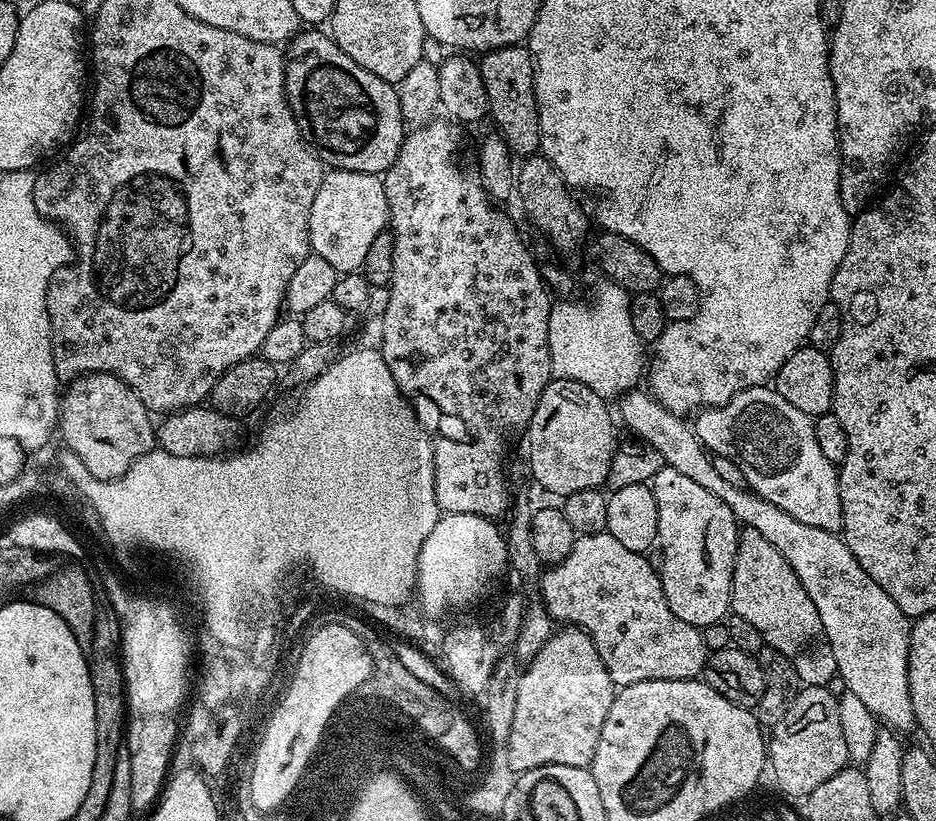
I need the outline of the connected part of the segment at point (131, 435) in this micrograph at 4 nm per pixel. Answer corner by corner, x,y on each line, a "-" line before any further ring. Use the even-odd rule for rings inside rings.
89,372
63,389
58,413
58,432
64,435
67,451
78,454
99,480
117,480
138,458
154,448
154,420
148,407
125,380
114,374

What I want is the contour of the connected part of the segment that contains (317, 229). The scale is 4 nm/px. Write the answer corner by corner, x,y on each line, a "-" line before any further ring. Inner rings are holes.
341,168
325,171
314,206
310,206
308,243
315,255
326,258
338,274
359,273
374,238
387,228
386,190
379,175

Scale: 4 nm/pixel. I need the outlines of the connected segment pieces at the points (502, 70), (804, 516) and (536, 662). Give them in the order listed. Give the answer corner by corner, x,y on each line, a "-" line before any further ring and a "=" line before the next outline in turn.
523,43
511,44
505,48
496,48
479,57
482,82
488,95
490,120
496,123
495,131
504,137
513,157
527,158
540,152
540,123
538,122
538,102
536,101
536,67
532,65
532,53
=
772,386
751,388
738,393
728,404
719,408
702,408
694,416
696,436
709,453
728,456
742,470
745,485
757,492
766,502
774,502
778,510
806,522
806,526
818,526
818,530
839,533
842,522
842,498
840,497
840,478
837,465
822,454
818,438
814,434
813,417
802,414
795,406
790,406
786,398
=
575,626
553,631
542,650
538,650
536,657
519,673
516,689
518,702
515,702
514,720
507,726
509,738
506,743
508,762
513,771
523,774
531,768
539,770
548,764
588,768
594,758
594,750
598,750
602,722
606,722
606,714
610,714
610,706
618,691
588,634

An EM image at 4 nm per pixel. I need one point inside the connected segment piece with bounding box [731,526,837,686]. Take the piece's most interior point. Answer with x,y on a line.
765,590

